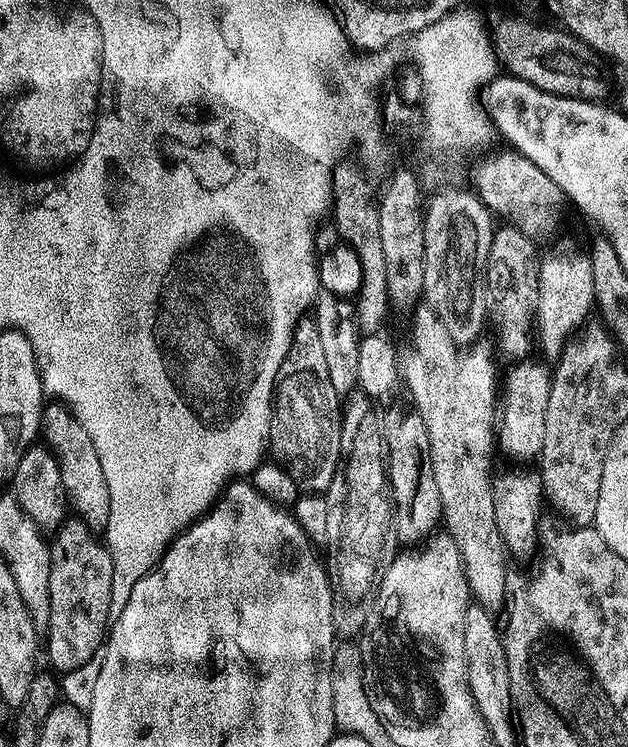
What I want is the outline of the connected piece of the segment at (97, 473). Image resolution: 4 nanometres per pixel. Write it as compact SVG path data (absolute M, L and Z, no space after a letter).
M59 402L45 403L40 430L43 443L56 456L58 470L62 470L62 486L68 491L71 511L94 530L107 528L110 522L110 490L106 487L106 474L102 474L102 462L98 458L98 450L94 450L94 442L90 442L90 434L86 434L68 406Z

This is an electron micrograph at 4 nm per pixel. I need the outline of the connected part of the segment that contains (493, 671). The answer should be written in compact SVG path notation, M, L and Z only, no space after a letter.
M476 602L469 603L464 623L466 638L466 666L468 685L476 699L478 710L489 728L499 730L510 724L512 699L510 698L510 674L506 670L506 654L501 629L492 621L493 613Z

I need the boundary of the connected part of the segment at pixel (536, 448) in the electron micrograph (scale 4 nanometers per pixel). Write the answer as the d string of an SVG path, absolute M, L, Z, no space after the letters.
M524 358L502 380L502 407L498 412L498 446L516 460L535 461L542 450L542 437L546 435L546 402L550 402L552 373L549 365L535 364Z

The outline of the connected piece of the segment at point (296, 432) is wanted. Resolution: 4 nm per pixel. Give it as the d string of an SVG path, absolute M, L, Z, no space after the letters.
M311 315L301 316L290 338L290 350L280 363L272 397L272 421L268 446L270 456L281 464L305 493L327 493L340 461L342 396L334 390L324 360L318 326Z

